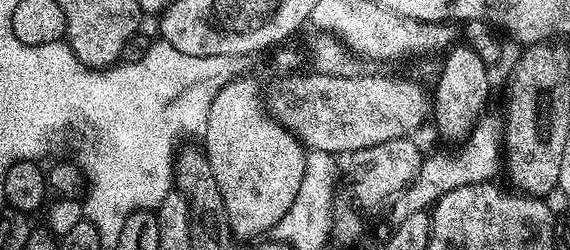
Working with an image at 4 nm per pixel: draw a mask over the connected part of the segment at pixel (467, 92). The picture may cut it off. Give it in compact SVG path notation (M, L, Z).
M456 43L446 50L439 69L439 82L433 86L433 121L447 137L462 138L478 120L477 113L484 107L491 93L488 64L470 43Z

